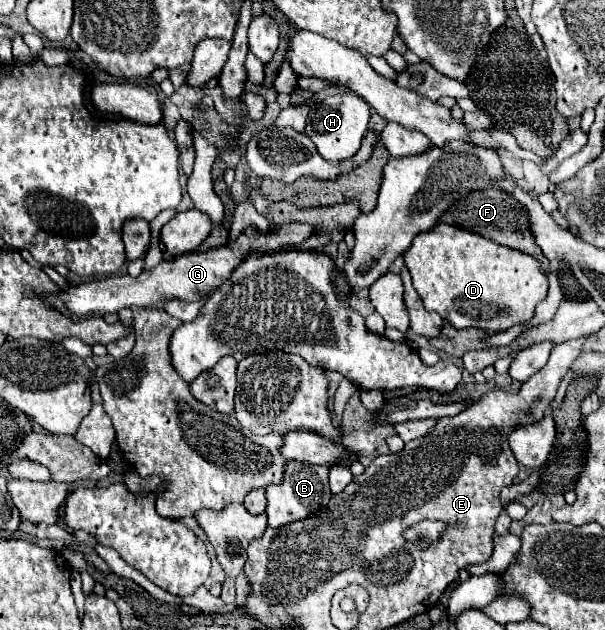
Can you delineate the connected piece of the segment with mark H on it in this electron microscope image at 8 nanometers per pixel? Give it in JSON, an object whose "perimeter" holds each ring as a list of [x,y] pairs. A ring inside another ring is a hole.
{"perimeter":[[[336,93],[320,103],[310,105],[304,133],[314,141],[320,157],[324,157],[326,161],[342,161],[354,157],[360,149],[364,133],[368,131],[368,119],[370,107],[360,97],[356,97],[354,93]]]}

